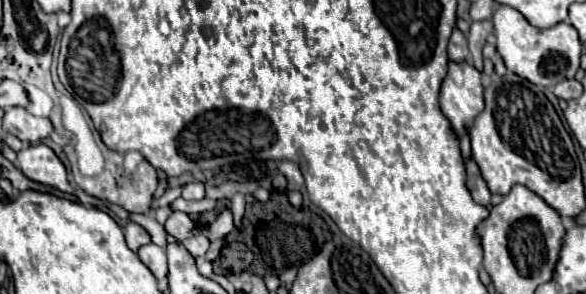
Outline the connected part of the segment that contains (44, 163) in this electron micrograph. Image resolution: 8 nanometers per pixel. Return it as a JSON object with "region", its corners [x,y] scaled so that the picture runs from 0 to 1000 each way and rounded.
{"region":[[[61,490],[61,497],[48,497],[48,503],[34,510],[34,517],[31,517],[27,565],[34,571],[34,585],[38,585],[44,605],[51,605],[51,612],[58,612],[58,619],[65,619],[65,626],[96,639],[96,646],[102,646],[102,653],[126,660],[126,667],[150,707],[183,701],[206,745],[220,748],[218,721],[208,704],[150,667],[147,653],[126,646],[126,639],[119,633],[119,619],[116,619],[116,592],[113,592],[109,558],[106,558],[102,537],[99,537],[82,497],[75,497],[75,490]]]}

